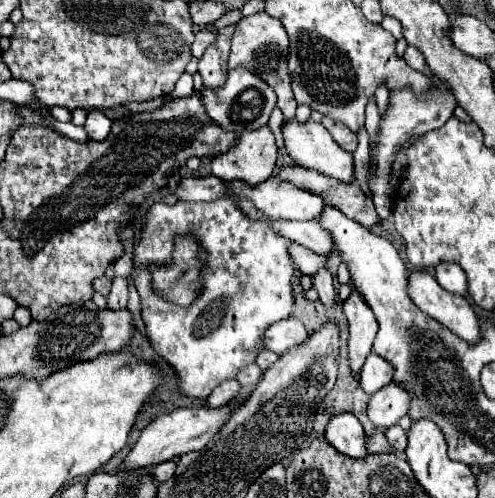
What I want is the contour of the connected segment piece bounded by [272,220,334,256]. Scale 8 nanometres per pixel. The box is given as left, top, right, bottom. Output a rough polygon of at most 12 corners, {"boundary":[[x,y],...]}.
{"boundary":[[276,220],[278,234],[320,256],[334,252],[318,222]]}

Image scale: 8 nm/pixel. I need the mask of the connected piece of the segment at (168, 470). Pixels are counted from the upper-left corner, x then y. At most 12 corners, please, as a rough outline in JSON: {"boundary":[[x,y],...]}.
{"boundary":[[176,462],[152,466],[152,480],[162,482],[174,474]]}

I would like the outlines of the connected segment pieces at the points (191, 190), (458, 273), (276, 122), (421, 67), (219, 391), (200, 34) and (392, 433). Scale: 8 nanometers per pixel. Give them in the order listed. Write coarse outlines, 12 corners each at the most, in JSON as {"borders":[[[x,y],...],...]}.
{"borders":[[[216,176],[184,178],[178,200],[216,200],[226,186]],[[438,264],[438,284],[468,296],[466,272],[456,264]],[[275,106],[267,122],[278,148],[284,146],[281,125],[285,117]],[[412,46],[406,48],[406,64],[418,72],[428,72],[424,56]],[[228,380],[208,396],[212,408],[228,406],[242,394],[236,380]],[[198,30],[192,56],[202,58],[204,50],[218,38],[218,30]],[[398,424],[386,430],[386,438],[398,450],[406,450],[406,430]]]}

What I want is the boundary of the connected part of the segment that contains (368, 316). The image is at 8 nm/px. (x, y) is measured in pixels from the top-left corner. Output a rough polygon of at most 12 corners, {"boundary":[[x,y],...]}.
{"boundary":[[356,288],[342,308],[352,372],[372,352],[378,324]]}

